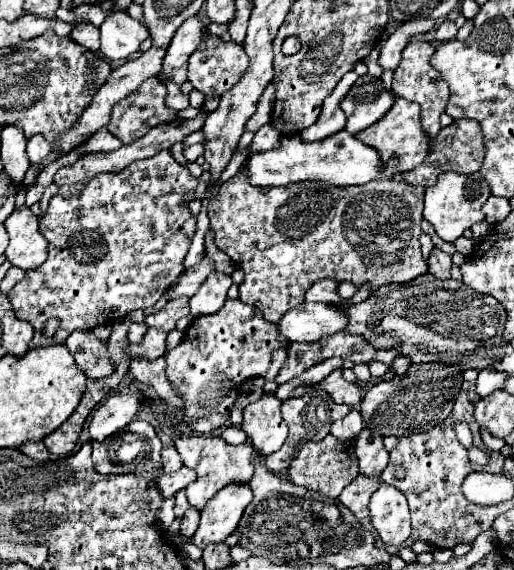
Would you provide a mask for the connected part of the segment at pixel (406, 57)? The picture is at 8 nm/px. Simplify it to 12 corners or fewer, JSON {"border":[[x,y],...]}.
{"border":[[410,41],[394,71],[396,97],[422,107],[422,129],[436,137],[448,85],[432,69],[434,47]]}

